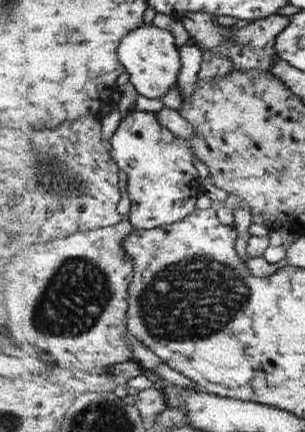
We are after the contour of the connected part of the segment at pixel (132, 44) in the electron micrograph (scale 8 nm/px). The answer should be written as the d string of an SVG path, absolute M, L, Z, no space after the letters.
M144 24L123 39L119 56L131 75L131 83L140 94L158 99L164 97L174 85L179 86L180 74L183 71L183 54L176 43L178 41L172 31L154 24Z

